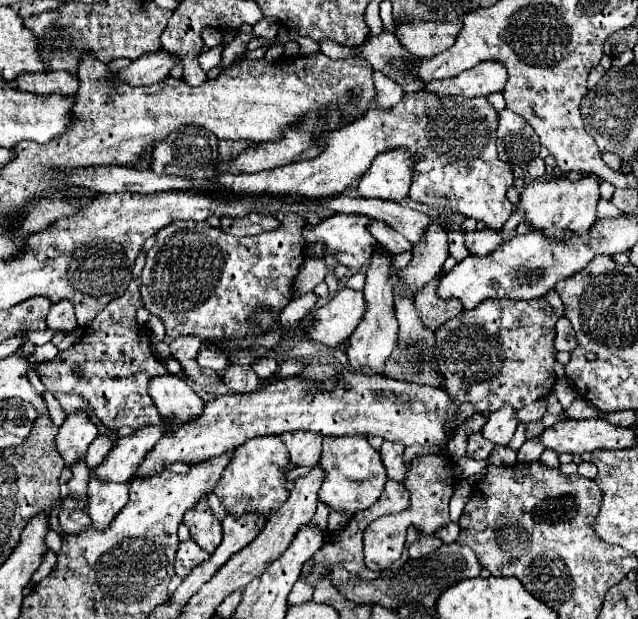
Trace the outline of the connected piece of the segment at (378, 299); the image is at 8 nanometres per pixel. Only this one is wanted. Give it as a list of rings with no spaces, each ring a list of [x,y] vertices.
[[[383,250],[383,252],[373,252],[367,268],[365,268],[367,280],[365,280],[365,302],[367,302],[367,312],[365,318],[361,320],[361,324],[357,326],[357,330],[353,332],[353,336],[349,338],[349,348],[347,348],[347,360],[351,364],[353,370],[363,370],[363,368],[371,368],[377,374],[383,374],[385,362],[391,356],[395,344],[397,344],[397,318],[393,312],[393,284],[389,282],[391,278],[391,256]]]

